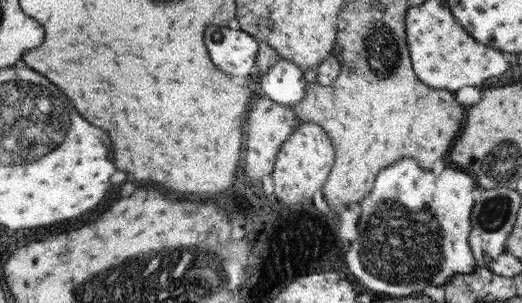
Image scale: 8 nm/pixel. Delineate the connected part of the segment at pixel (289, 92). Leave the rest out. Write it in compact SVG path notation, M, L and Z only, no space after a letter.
M279 59L266 75L262 75L259 84L262 87L260 93L284 106L300 104L307 93L307 82L302 69L296 63L284 59Z

